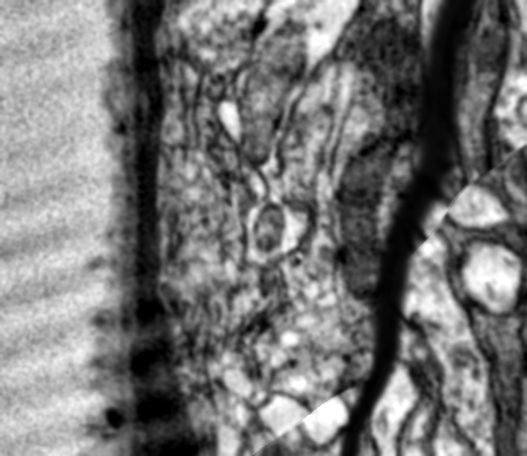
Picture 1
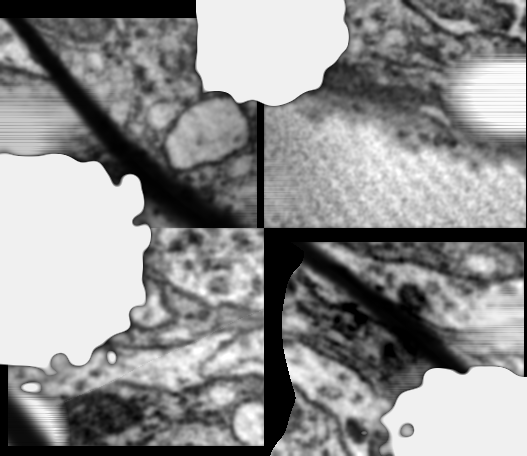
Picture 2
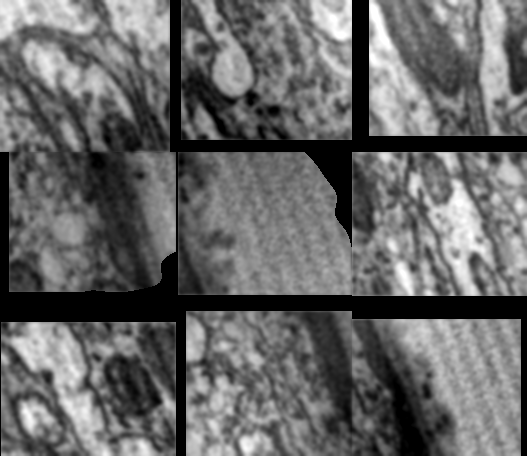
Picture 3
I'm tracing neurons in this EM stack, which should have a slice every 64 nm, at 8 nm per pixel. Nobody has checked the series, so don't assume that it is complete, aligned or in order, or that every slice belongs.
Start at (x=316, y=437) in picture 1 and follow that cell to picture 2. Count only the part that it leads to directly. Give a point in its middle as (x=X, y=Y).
(x=213, y=128)

